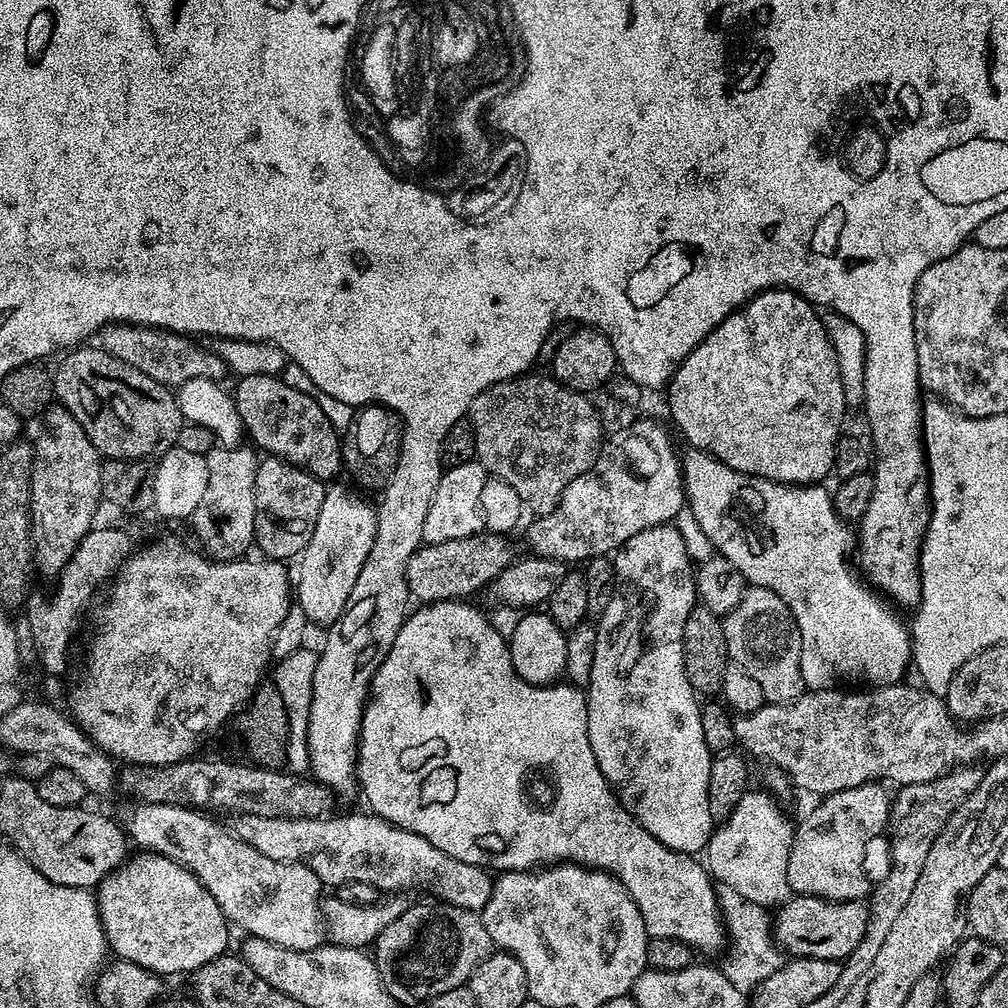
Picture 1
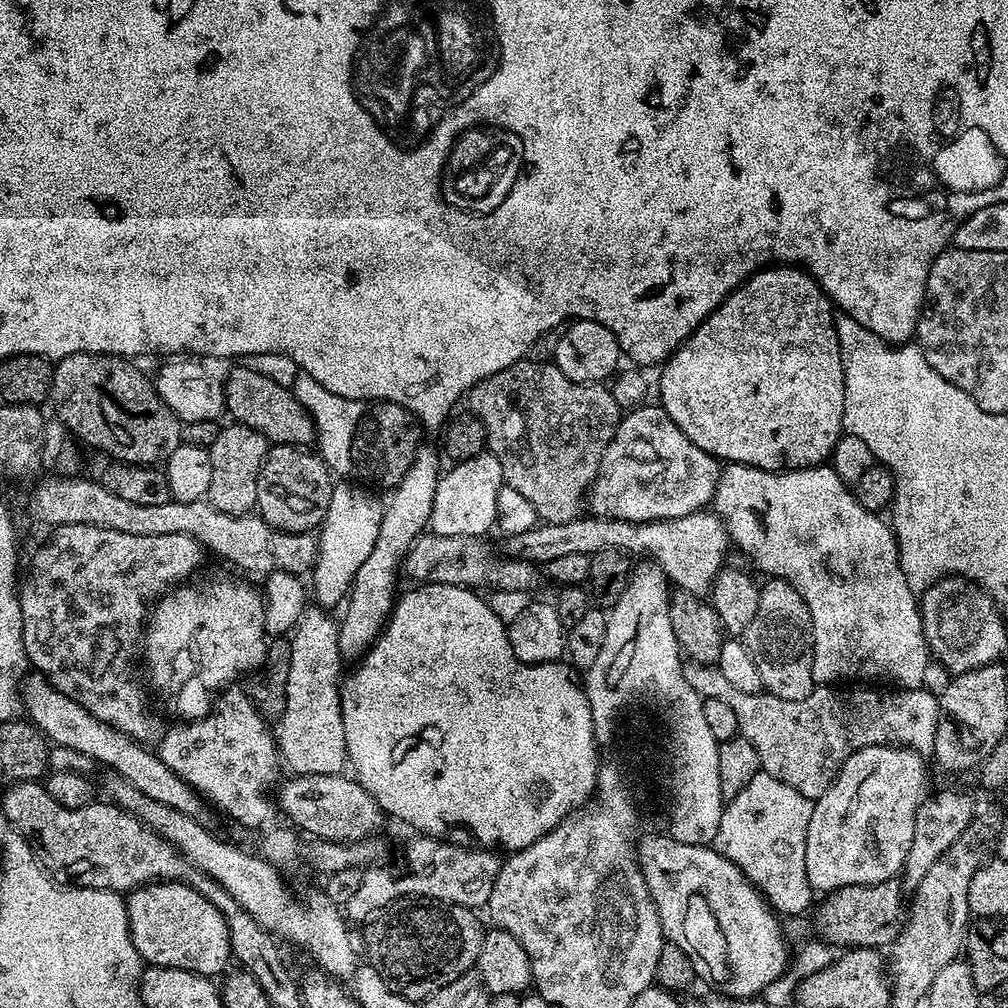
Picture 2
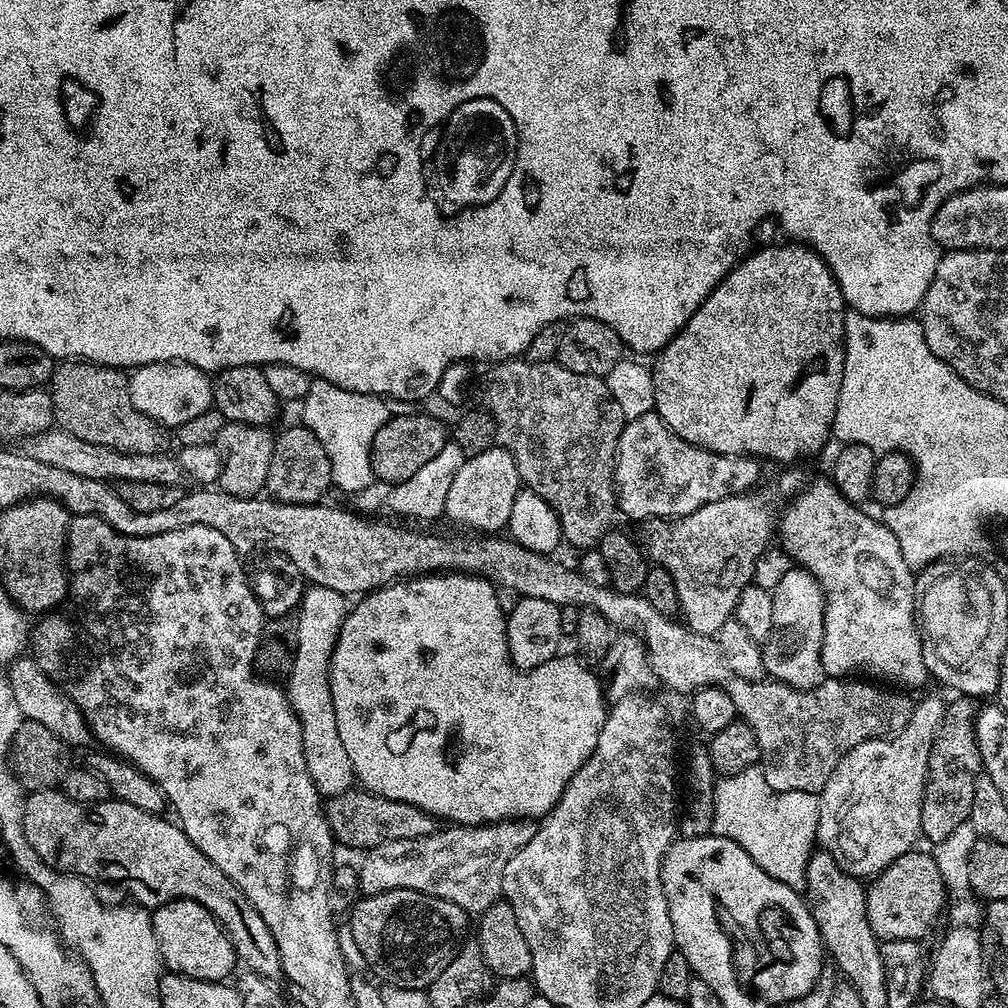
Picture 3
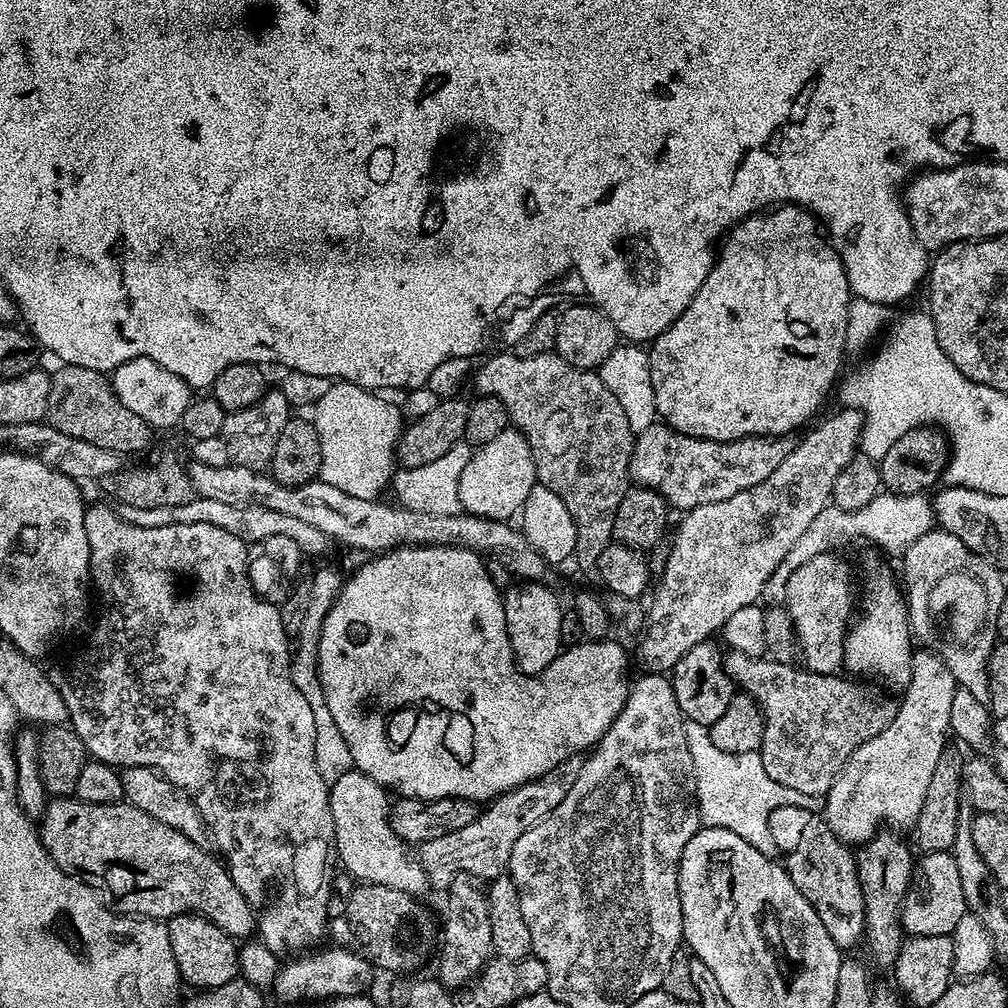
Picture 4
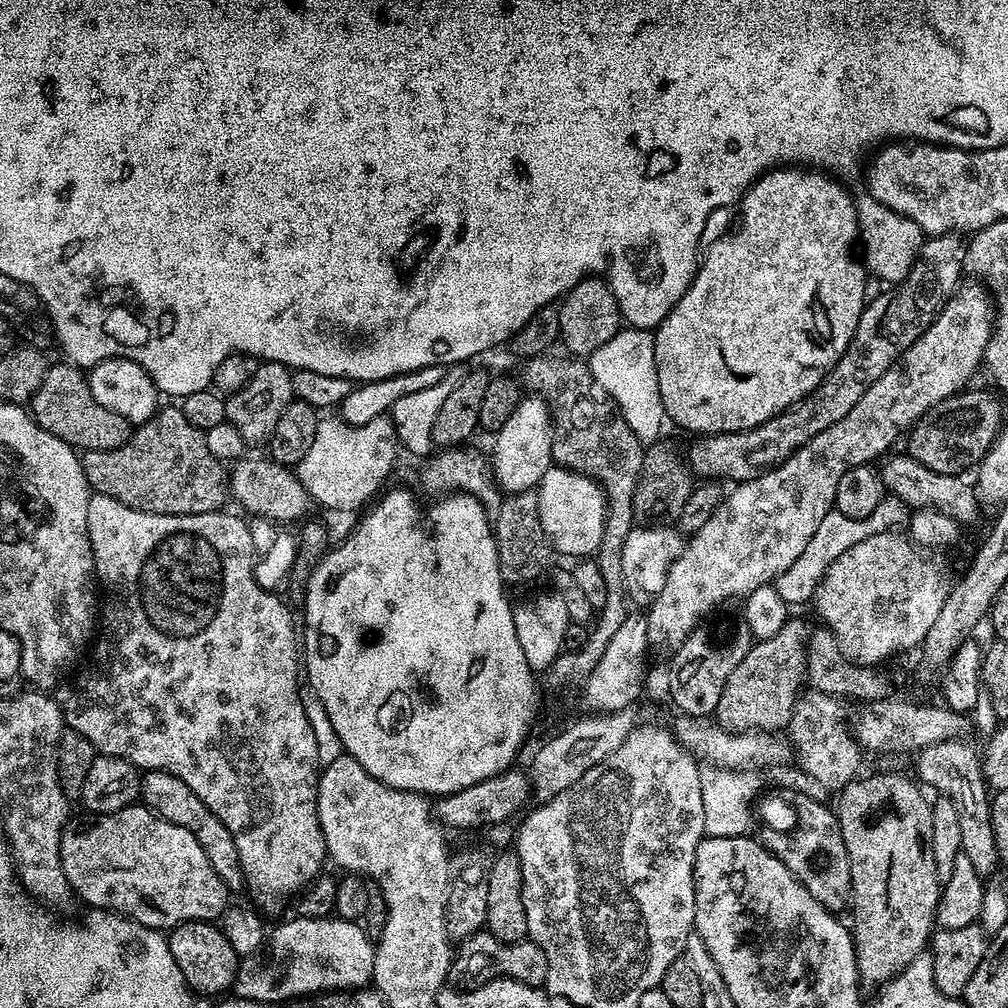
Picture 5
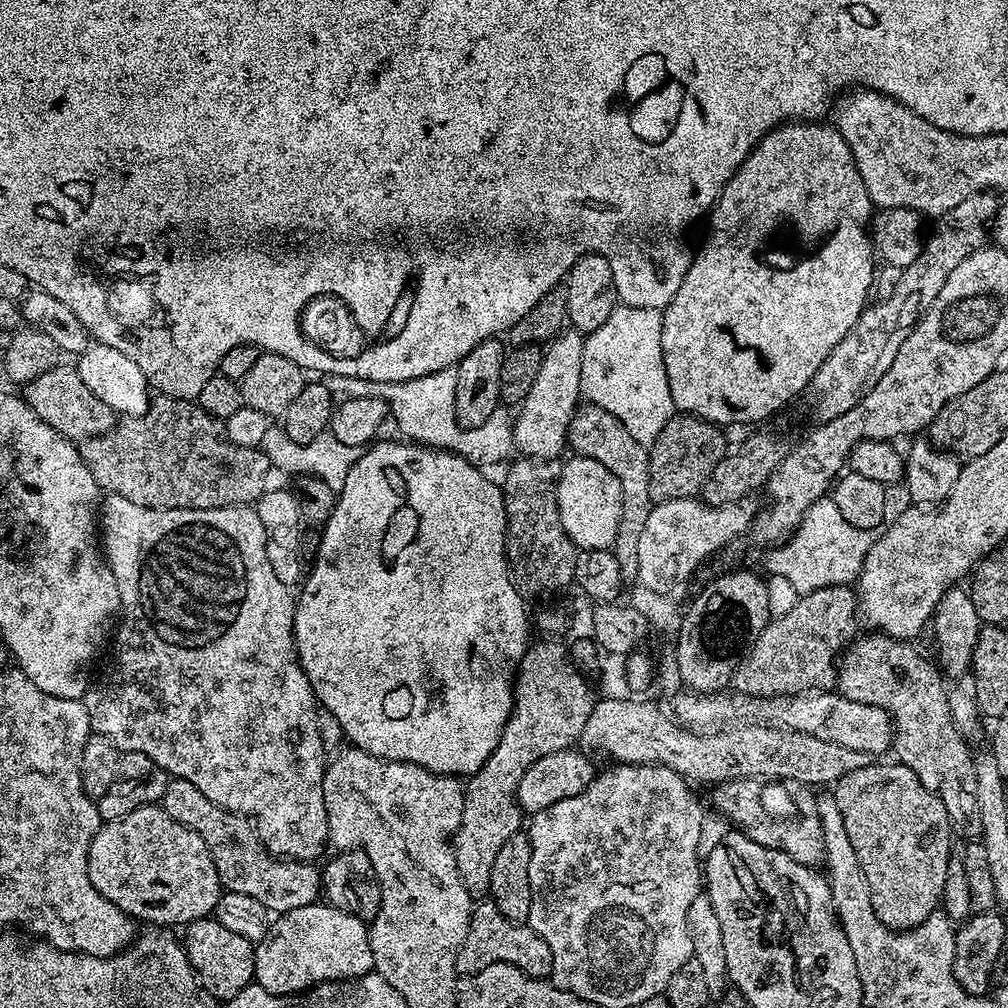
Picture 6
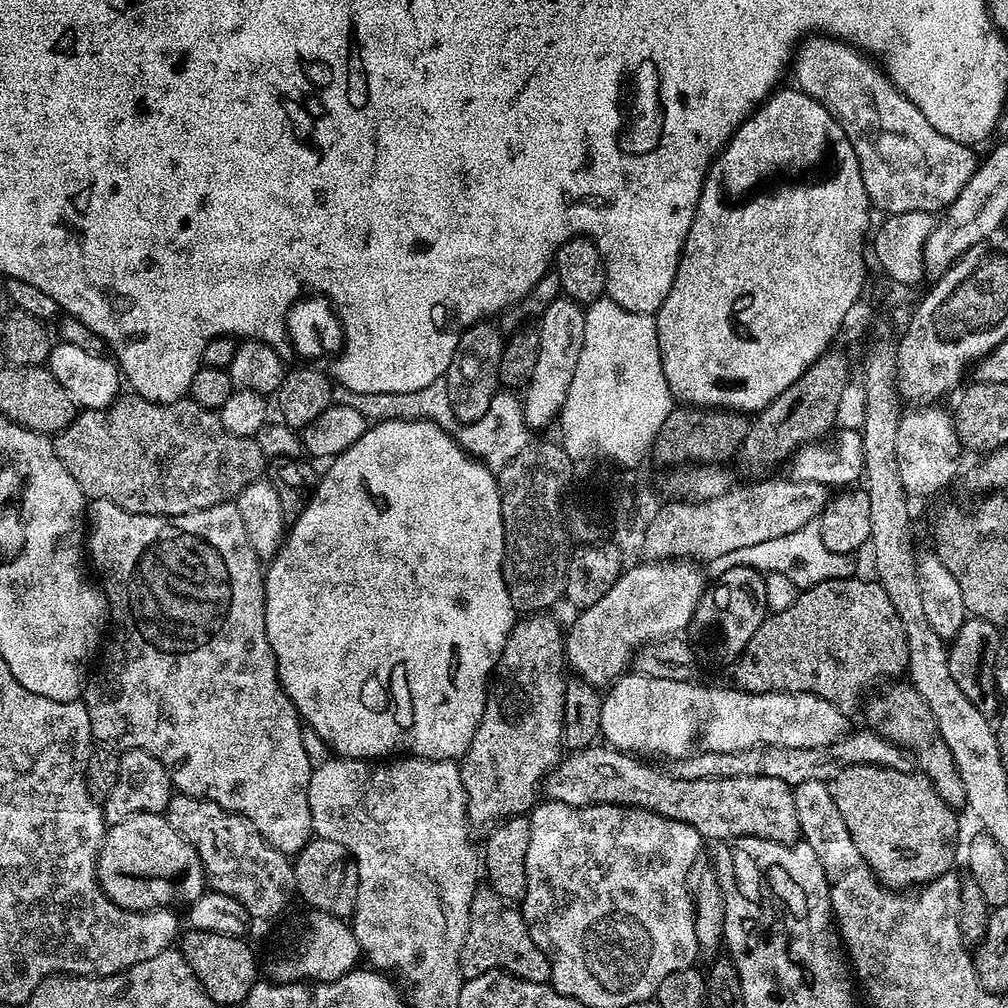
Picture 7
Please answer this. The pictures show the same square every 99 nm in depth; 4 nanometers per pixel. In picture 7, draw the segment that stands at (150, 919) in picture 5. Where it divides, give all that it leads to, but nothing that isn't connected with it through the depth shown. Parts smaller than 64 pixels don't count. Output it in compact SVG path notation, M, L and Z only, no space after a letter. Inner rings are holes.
M143 812L126 818L126 822L111 825L105 831L104 844L100 847L100 857L96 863L96 879L104 893L118 906L129 908L132 912L180 906L180 896L176 896L176 892L164 892L168 884L180 884L180 880L176 880L176 876L180 876L180 864L168 864L168 860L164 860L164 868L156 868L156 880L144 880L144 876L152 876L152 872L140 864L144 856L140 856L140 848L136 848L136 844L152 844L148 836L140 836L140 840L136 840L136 832L144 832L144 828L148 828L148 832L156 832L156 828L164 828L164 819L159 812Z

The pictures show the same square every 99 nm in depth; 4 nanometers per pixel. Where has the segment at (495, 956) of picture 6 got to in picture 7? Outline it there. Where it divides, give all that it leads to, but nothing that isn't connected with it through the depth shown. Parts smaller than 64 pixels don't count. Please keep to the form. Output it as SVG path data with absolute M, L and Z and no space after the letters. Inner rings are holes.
M484 882L474 890L474 898L470 902L468 933L460 952L460 974L467 978L497 970L535 984L548 984L552 978L550 958L536 945L534 938L530 938L523 911L503 900Z

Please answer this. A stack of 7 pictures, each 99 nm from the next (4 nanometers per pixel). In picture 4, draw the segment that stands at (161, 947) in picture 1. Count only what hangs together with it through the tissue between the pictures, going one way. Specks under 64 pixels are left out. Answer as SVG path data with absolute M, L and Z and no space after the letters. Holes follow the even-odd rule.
M185 914L173 916L167 921L167 926L176 969L179 970L185 985L193 984L193 989L207 990L237 979L240 967L237 941L226 935L214 921L199 914Z

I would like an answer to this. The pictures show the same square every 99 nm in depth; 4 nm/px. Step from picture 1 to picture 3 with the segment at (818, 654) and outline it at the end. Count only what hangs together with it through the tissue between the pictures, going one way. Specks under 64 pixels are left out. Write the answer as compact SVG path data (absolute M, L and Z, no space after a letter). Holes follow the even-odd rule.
M831 479L816 480L812 485L805 487L803 490L795 493L791 497L788 509L778 516L778 544L785 550L788 555L799 567L805 568L814 579L820 584L821 590L824 592L824 637L820 643L820 665L823 673L830 678L846 678L856 671L861 670L864 674L870 674L871 679L876 682L888 682L884 680L893 680L893 685L908 688L920 688L924 683L930 680L926 663L923 661L923 642L921 629L918 627L916 616L915 602L915 584L916 577L912 565L906 562L906 558L902 558L902 550L898 546L898 538L894 538L891 530L884 525L883 519L867 516L863 511L863 507L854 505L843 496L837 489Z

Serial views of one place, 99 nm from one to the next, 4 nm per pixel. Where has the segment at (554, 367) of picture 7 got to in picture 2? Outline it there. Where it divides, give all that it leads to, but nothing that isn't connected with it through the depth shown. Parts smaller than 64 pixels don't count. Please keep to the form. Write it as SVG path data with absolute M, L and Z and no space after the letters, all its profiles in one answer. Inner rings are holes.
M481 454L461 460L451 465L452 469L445 471L436 484L434 506L430 521L431 531L437 536L478 536L493 530L497 523L496 507L498 494L505 485L502 466L490 454Z

